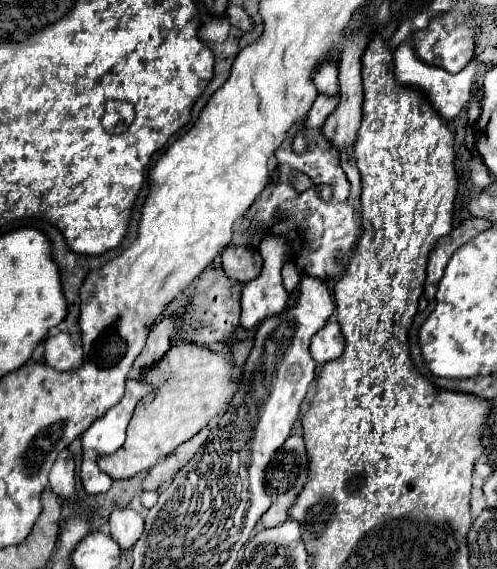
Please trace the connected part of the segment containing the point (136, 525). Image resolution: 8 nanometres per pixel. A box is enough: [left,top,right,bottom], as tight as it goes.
[108,505,144,551]

